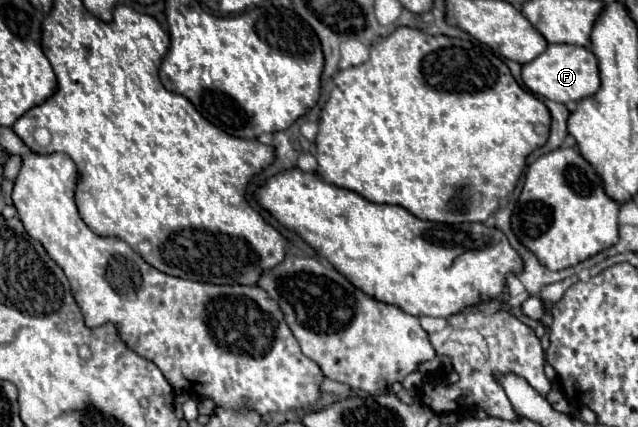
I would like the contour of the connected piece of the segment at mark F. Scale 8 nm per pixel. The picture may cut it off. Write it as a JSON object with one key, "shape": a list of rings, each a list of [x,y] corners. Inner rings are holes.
{"shape":[[[550,44],[544,54],[540,54],[536,60],[522,66],[522,80],[524,84],[534,92],[554,102],[578,102],[582,98],[588,98],[598,92],[600,88],[600,72],[598,72],[598,60],[592,54],[590,48],[584,46],[572,46],[572,44]]]}

